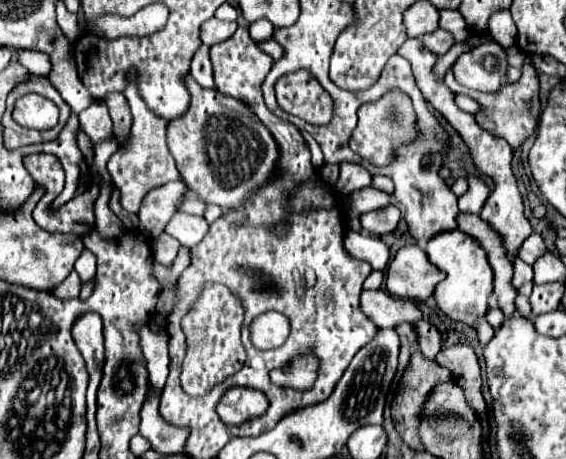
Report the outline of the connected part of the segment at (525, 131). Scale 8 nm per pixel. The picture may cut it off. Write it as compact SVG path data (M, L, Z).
M526 55L526 61L522 65L522 77L518 83L512 85L504 85L504 89L500 89L500 93L480 93L480 91L472 91L468 87L460 85L454 78L452 67L448 68L444 78L445 84L455 93L468 95L472 99L476 99L482 107L486 107L480 123L486 127L486 123L494 123L492 133L506 139L508 145L512 149L518 149L524 145L524 141L534 133L536 125L538 125L538 117L540 117L540 97L538 97L538 71L532 65L532 55Z

